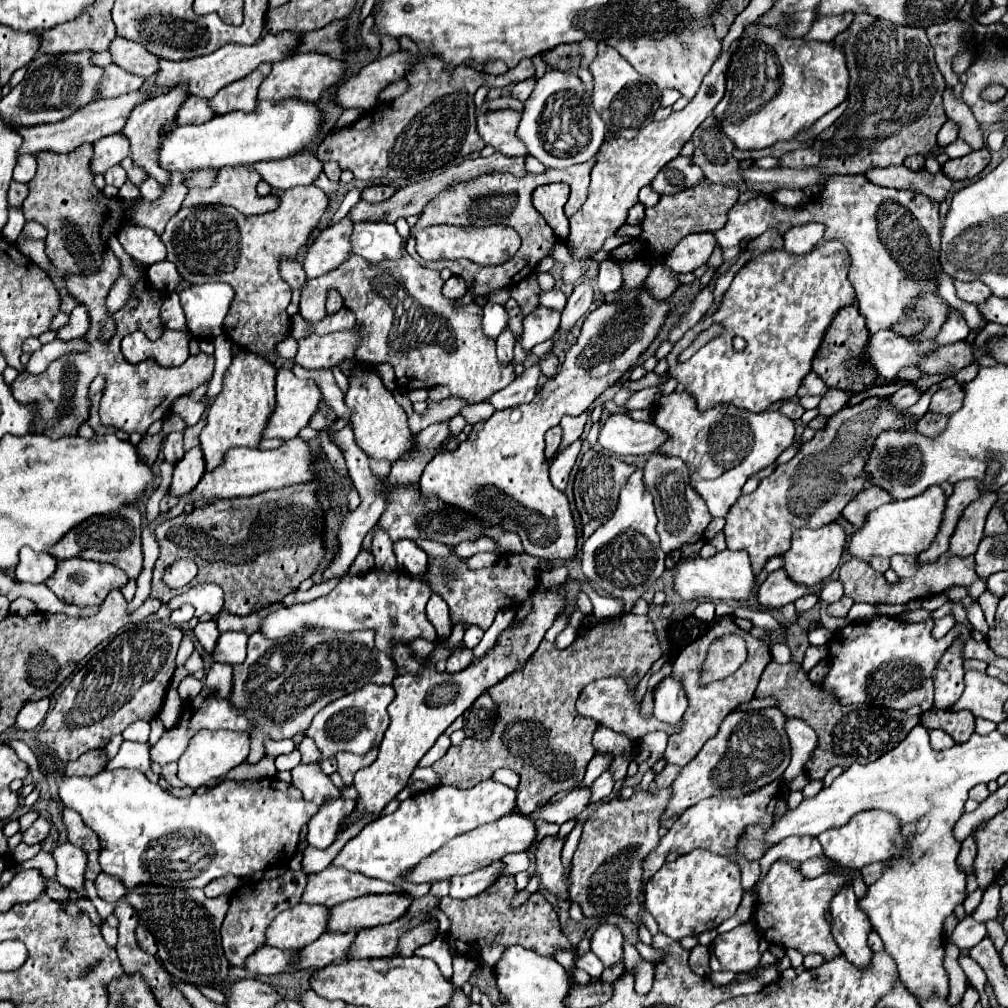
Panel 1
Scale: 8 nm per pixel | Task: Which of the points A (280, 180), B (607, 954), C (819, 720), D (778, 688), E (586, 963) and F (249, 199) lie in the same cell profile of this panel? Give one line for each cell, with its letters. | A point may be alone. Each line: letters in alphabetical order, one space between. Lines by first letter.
A
B
C D
E
F

